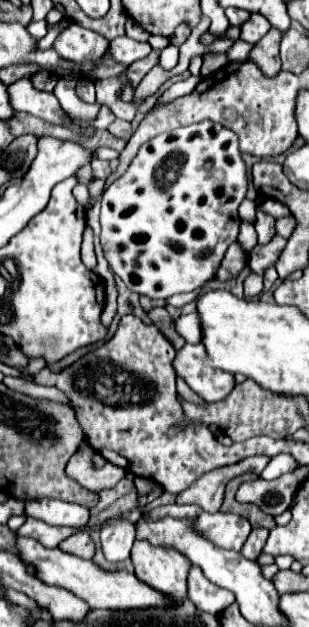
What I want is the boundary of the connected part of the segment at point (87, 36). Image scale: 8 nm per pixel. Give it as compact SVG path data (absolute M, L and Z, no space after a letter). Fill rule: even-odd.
M70 24L54 40L54 48L60 52L62 58L72 60L72 62L98 60L106 52L106 38L78 24Z

